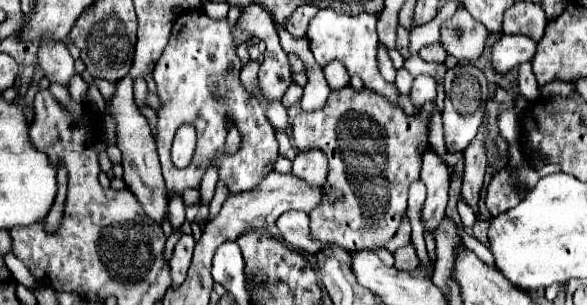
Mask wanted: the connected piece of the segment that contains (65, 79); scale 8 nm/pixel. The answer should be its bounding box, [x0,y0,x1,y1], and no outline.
[39,39,75,85]

